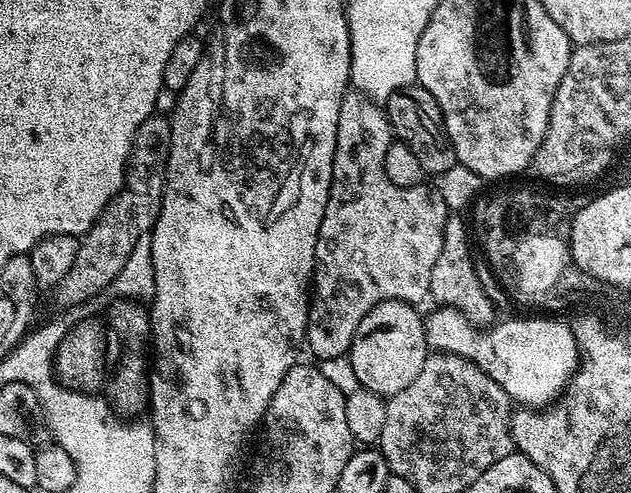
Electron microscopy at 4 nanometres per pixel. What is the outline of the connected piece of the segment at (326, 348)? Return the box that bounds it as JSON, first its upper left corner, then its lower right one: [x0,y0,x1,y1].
[306,93,412,357]

